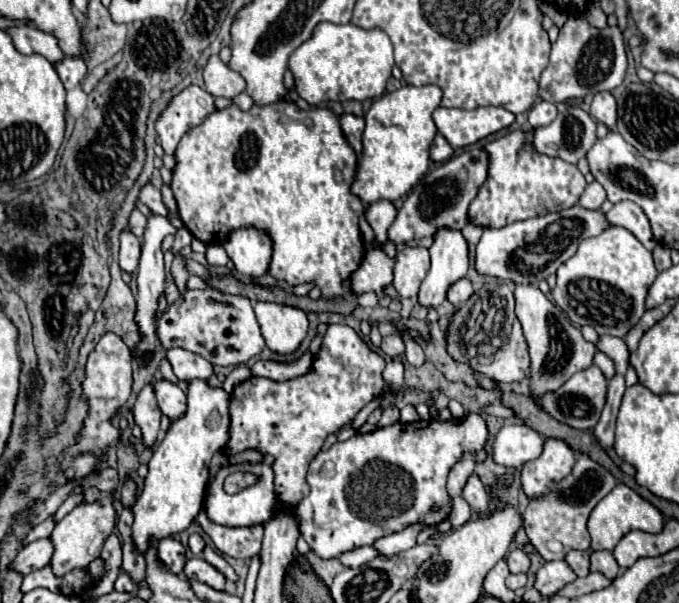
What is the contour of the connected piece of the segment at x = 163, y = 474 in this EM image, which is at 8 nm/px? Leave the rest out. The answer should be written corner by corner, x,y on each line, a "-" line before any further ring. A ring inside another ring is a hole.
192,380
186,396
188,410
184,418
172,422
162,444
154,450
148,462
144,488
132,506
132,544
142,554
146,554
146,550
160,540
188,530
188,526
196,520
208,486
208,464
212,454
226,448
230,440
230,396
222,388
208,386
204,380

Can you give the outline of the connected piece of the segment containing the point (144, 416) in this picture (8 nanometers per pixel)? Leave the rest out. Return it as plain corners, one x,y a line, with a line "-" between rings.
150,382
142,388
132,412
134,412
136,424
142,428
144,444
146,446
154,444
158,438
158,432
160,432
160,418
162,418
162,412
156,402
156,394
154,394
154,382

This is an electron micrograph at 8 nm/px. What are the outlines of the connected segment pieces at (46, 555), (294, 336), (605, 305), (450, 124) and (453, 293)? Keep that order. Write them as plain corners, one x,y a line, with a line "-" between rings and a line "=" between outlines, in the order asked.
48,538
36,540
36,542
30,542
28,546
24,546
24,550
20,550
16,554
16,558
8,564
8,570
26,576
38,568
44,568
48,564
50,556
52,556
52,542
=
256,302
254,312
266,346
274,354
288,356
300,348
302,340
308,334
308,318
304,310
272,302
=
610,226
602,234
582,240
576,256
558,268
558,282
552,298
556,306
568,314
572,324
588,324
598,334
624,338
646,312
644,300
656,276
652,252
626,228
=
482,106
474,110
462,108
436,108
432,114
438,132
452,144
452,148
470,146
502,128
514,124
516,116
504,108
=
462,278
462,280
458,280
456,284
452,284
452,288
448,290
448,300
450,300
454,306
462,306
472,294
474,294
472,284
470,284
466,278

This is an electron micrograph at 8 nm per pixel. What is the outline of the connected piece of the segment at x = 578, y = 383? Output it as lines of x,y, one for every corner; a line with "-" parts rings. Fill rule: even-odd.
592,366
584,372
576,372
564,384
564,388
560,388
560,392
552,392
552,396
544,396
544,400
540,400
540,404
558,422
564,422
564,424
578,428
578,430
592,430
598,424
602,408
606,404
606,392
608,392
606,376
600,372
600,368

